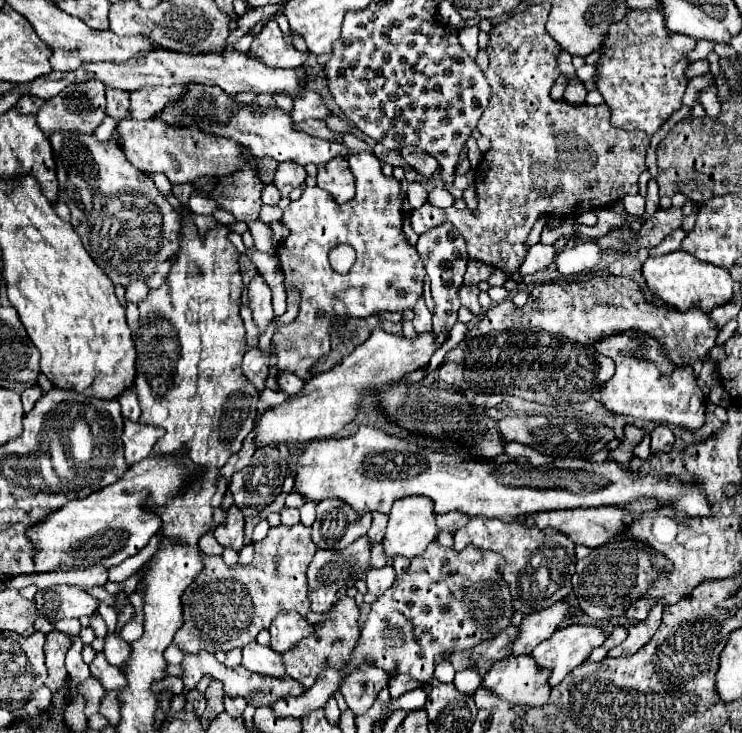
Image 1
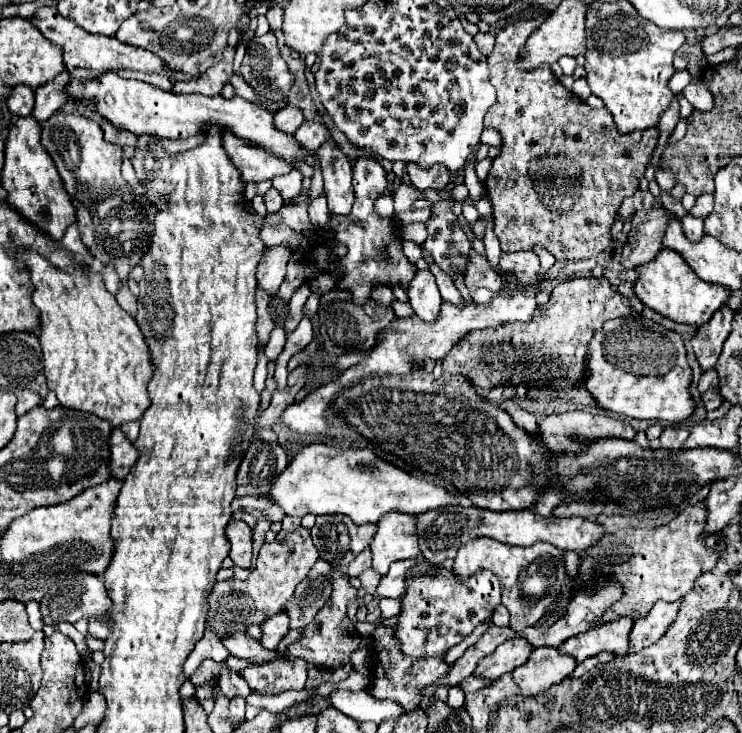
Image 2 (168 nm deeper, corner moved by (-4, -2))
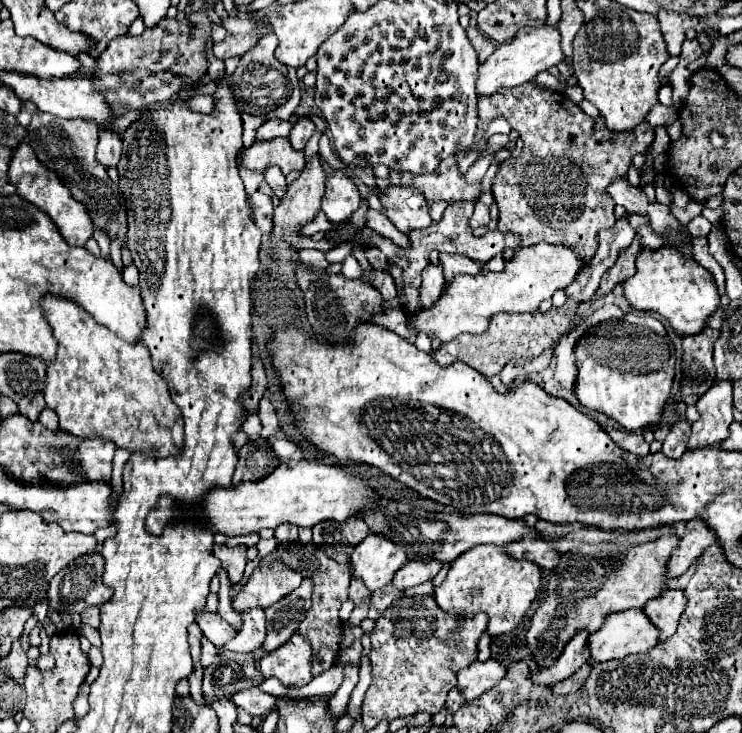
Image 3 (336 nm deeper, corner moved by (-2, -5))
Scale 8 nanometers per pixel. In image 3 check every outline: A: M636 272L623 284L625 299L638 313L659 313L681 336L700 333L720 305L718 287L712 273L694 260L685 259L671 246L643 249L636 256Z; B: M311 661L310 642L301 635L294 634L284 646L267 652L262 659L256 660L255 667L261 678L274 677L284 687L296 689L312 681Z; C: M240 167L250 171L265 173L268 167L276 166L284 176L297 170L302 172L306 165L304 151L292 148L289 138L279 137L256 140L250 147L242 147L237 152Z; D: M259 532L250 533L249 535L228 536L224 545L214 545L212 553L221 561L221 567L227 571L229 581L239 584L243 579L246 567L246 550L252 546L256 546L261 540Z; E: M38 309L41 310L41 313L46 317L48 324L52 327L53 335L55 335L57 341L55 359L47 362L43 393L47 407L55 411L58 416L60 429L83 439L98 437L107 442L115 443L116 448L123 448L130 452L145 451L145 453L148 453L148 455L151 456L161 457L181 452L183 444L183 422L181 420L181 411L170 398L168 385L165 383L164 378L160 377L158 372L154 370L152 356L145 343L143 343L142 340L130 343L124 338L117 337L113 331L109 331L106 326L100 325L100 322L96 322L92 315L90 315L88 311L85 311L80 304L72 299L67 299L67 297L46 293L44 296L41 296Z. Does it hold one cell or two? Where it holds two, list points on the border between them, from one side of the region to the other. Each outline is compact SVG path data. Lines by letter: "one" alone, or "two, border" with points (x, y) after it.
A: one
B: one
C: one
D: two, border (224, 544), (229, 546), (243, 544), (247, 547)
E: one

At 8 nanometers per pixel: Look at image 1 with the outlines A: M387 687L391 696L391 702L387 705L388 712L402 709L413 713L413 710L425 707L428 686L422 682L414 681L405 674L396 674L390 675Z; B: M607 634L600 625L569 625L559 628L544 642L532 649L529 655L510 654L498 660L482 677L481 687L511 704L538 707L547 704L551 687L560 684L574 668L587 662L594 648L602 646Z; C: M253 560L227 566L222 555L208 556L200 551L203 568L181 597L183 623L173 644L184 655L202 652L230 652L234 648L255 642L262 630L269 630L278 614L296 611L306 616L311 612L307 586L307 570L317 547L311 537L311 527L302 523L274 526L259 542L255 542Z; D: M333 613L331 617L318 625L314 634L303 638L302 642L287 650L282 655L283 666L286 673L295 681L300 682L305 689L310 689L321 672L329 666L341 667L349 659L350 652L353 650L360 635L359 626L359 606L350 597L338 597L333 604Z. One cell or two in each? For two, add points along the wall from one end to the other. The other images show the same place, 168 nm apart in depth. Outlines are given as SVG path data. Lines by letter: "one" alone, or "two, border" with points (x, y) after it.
A: two, border (423, 685), (414, 687), (391, 699)
B: two, border (528, 655), (539, 667), (548, 672), (547, 682), (551, 686)
C: one
D: one

